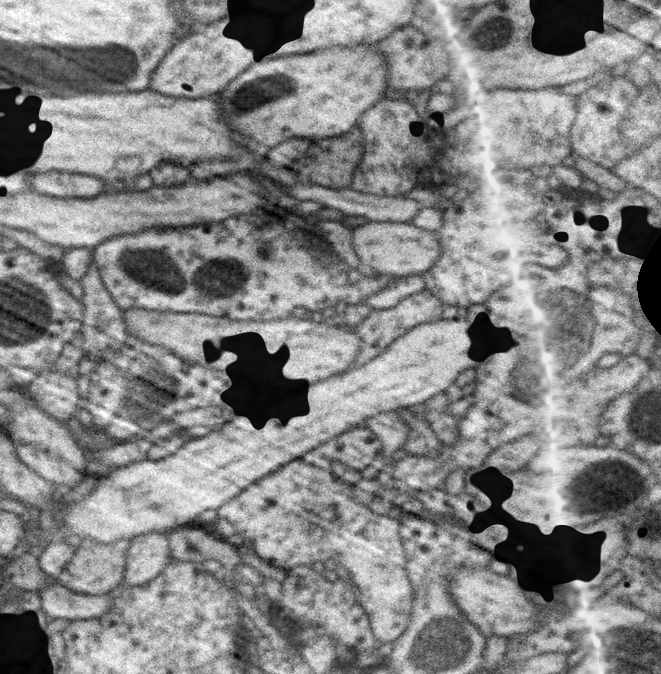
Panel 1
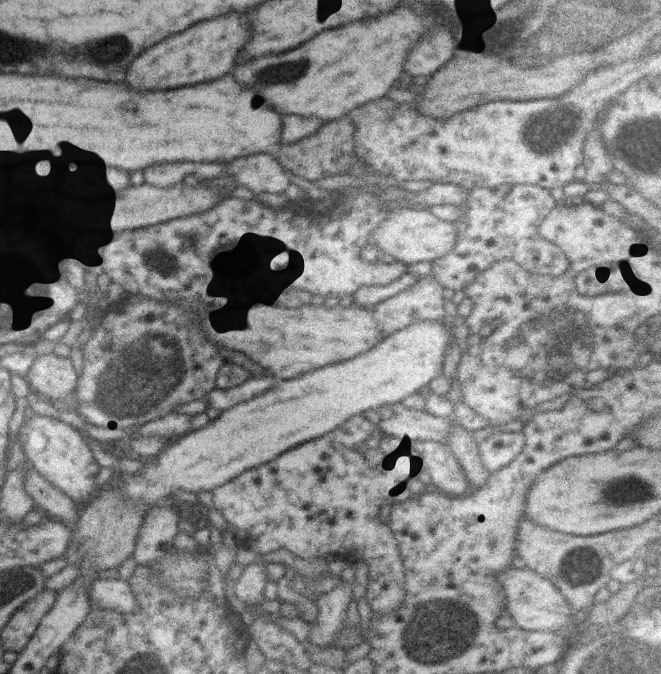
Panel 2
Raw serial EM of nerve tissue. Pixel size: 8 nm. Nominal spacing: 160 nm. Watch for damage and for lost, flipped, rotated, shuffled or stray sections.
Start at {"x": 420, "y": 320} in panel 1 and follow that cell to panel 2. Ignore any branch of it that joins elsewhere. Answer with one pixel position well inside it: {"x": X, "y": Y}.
{"x": 423, "y": 301}

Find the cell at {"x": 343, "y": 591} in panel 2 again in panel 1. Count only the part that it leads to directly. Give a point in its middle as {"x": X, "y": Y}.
{"x": 320, "y": 656}

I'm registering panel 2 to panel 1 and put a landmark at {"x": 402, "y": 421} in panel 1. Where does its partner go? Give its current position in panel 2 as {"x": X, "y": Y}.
{"x": 399, "y": 410}

